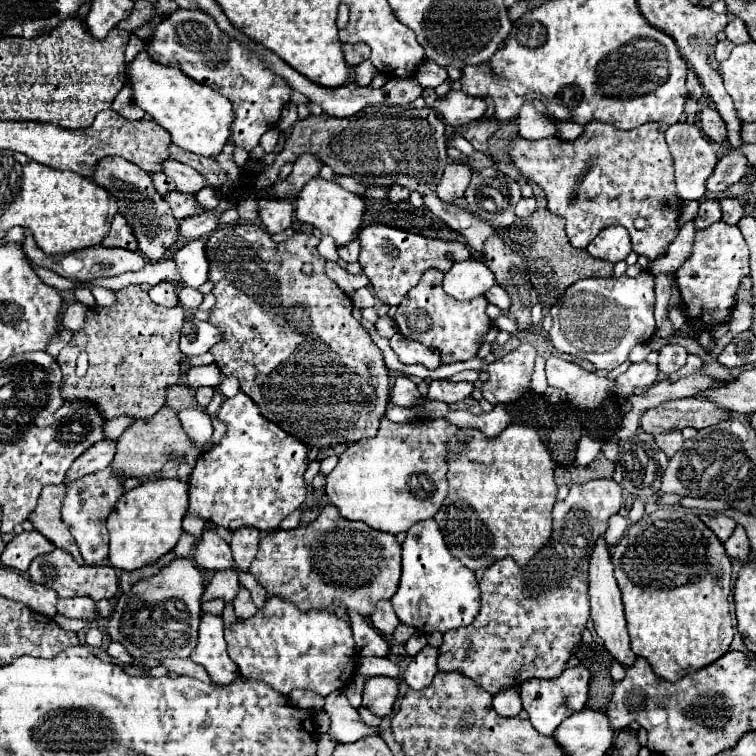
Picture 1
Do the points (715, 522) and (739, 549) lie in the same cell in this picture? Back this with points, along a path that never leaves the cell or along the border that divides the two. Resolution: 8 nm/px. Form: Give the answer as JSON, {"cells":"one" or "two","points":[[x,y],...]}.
{"cells":"two","points":[[724,544],[732,536],[732,533],[734,533],[737,526]]}

